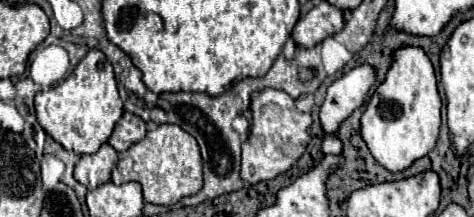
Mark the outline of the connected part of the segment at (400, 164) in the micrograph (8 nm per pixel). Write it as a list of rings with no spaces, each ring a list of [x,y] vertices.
[[[400,48],[394,52],[386,80],[372,94],[362,114],[362,138],[388,172],[402,172],[424,158],[438,140],[442,100],[436,86],[434,68],[422,48]]]

